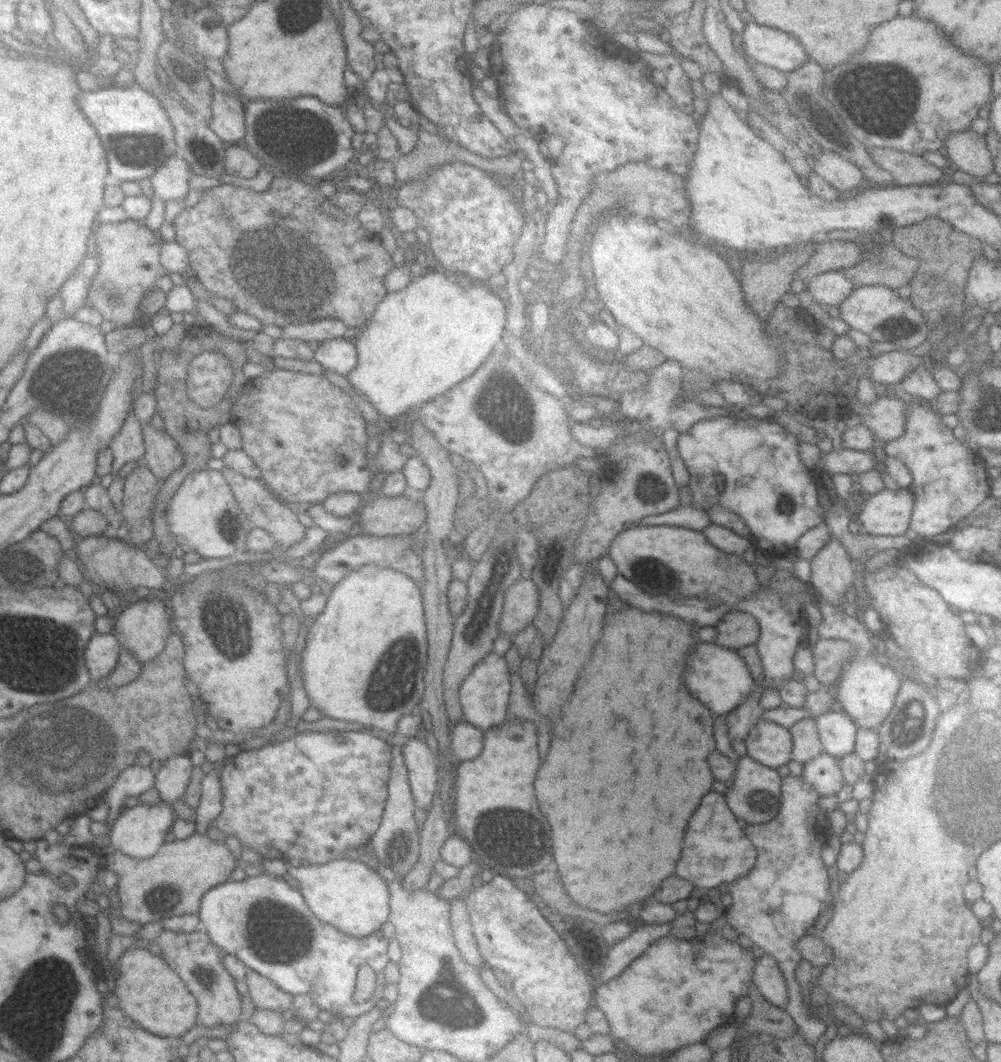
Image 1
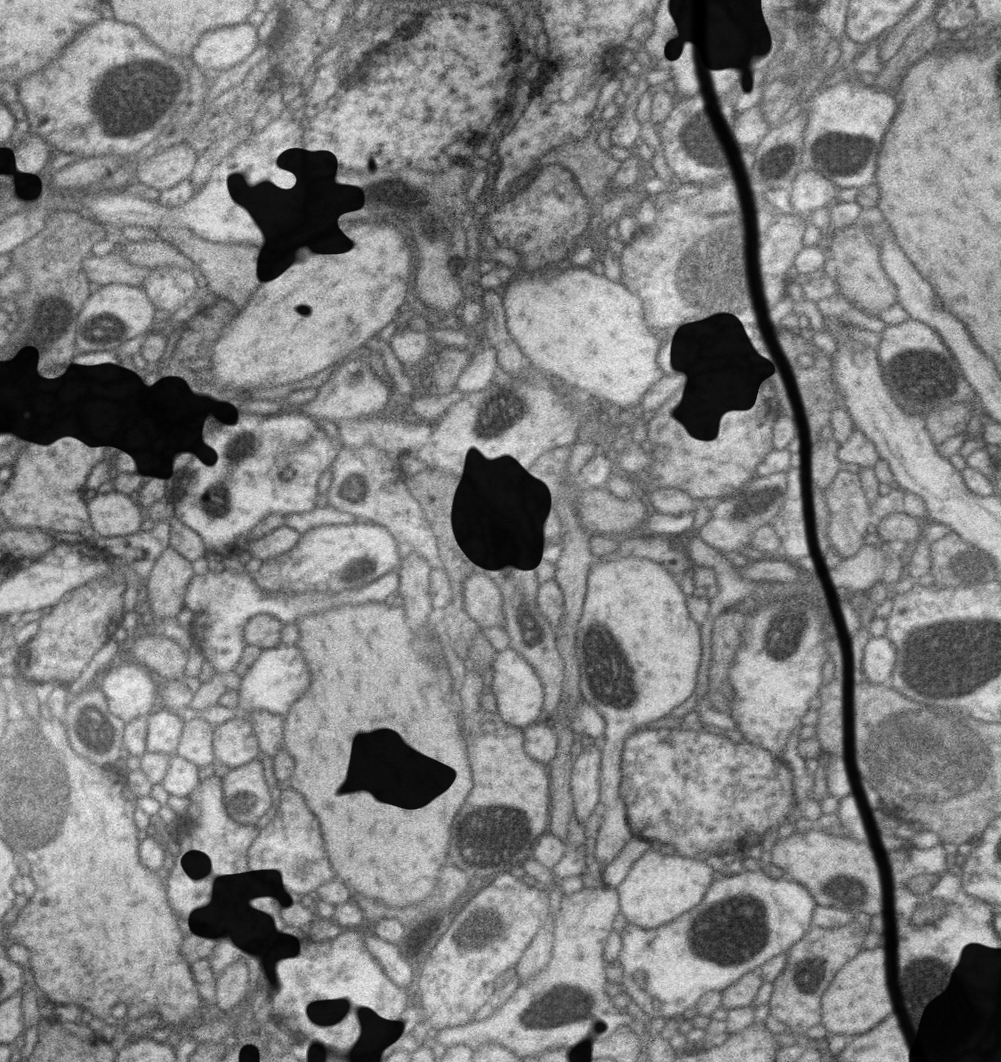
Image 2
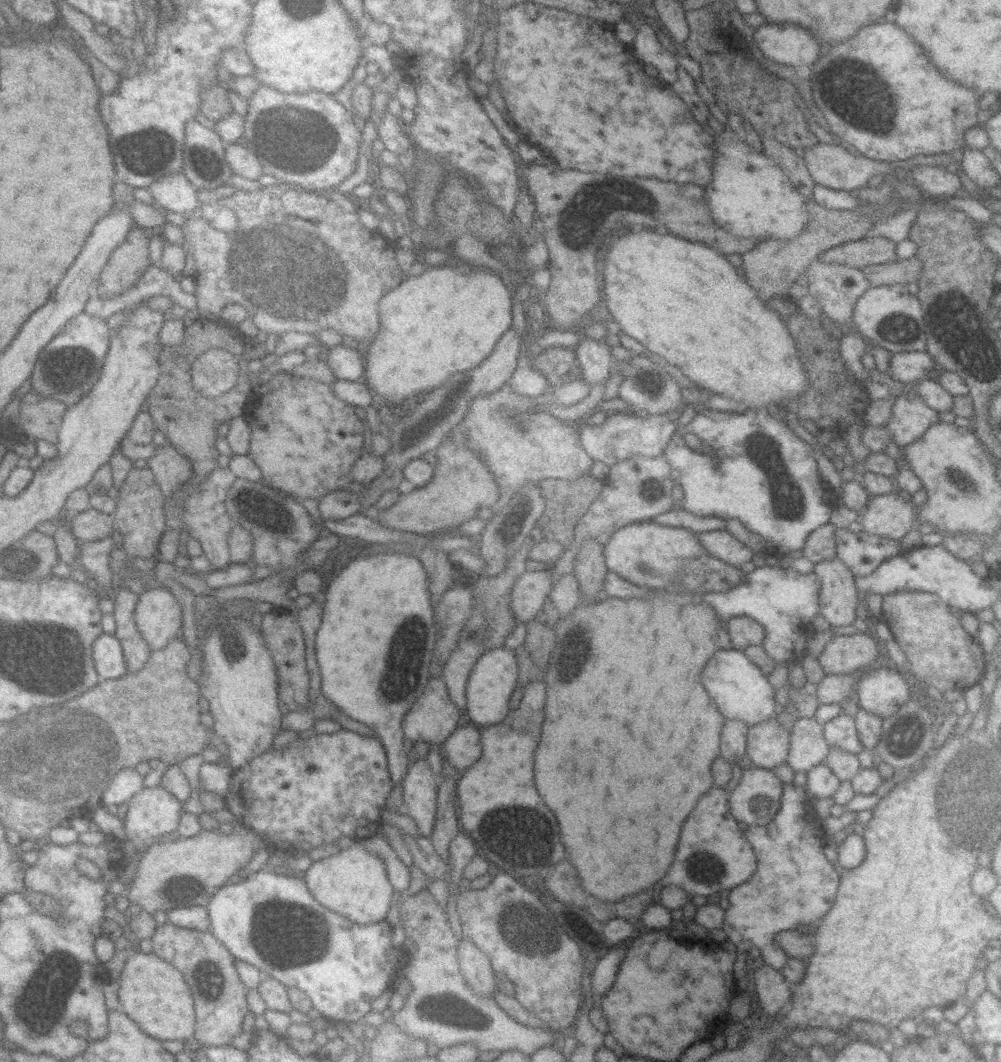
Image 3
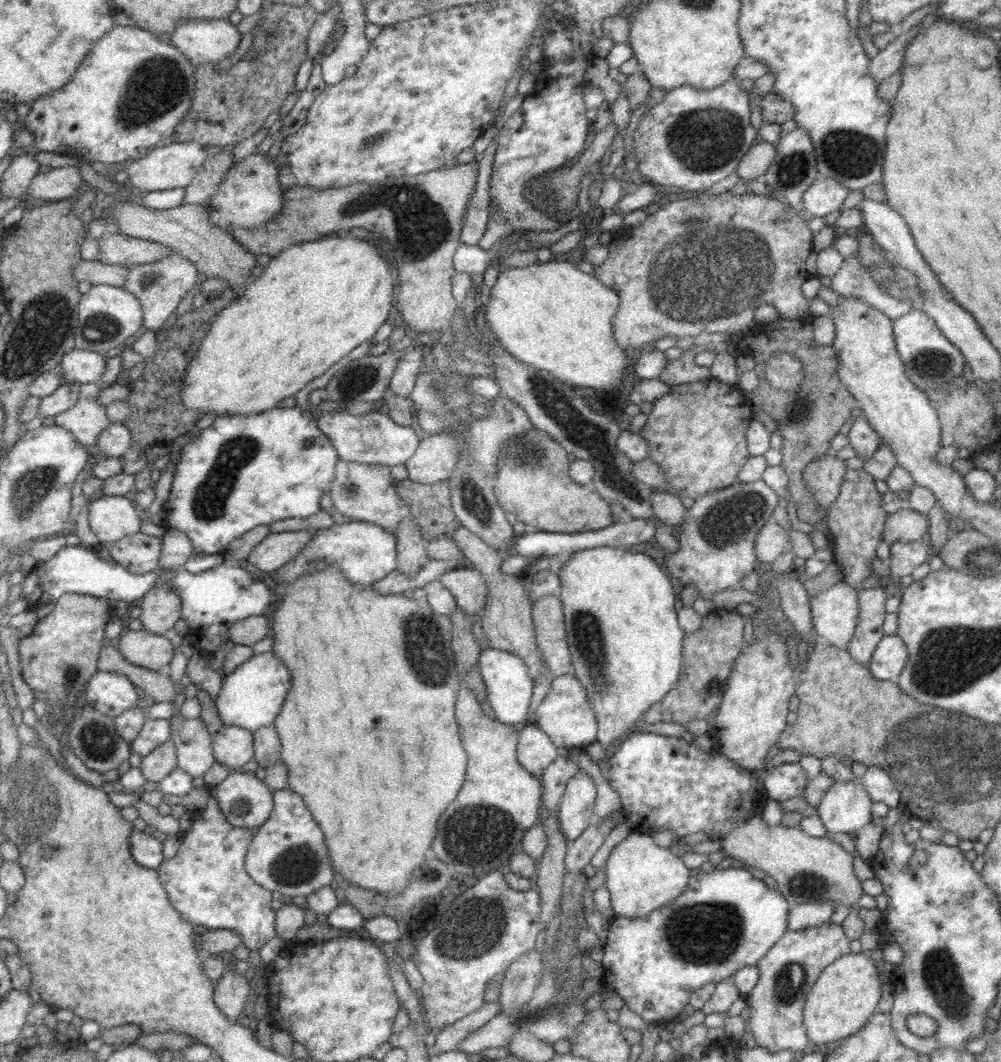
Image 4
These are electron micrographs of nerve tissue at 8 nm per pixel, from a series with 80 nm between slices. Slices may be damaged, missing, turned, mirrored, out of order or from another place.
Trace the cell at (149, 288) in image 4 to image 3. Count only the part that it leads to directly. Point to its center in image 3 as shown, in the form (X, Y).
(836, 288)

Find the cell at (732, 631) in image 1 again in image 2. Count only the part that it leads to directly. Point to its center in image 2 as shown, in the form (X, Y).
(263, 631)

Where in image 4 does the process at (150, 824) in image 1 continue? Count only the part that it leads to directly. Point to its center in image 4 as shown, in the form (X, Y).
(844, 808)

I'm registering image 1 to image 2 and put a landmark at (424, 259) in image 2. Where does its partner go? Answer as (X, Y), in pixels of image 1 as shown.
(584, 261)

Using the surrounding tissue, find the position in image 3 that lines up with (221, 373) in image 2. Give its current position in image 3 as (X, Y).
(782, 374)

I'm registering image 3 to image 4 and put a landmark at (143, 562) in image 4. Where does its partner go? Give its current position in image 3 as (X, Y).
(857, 562)

